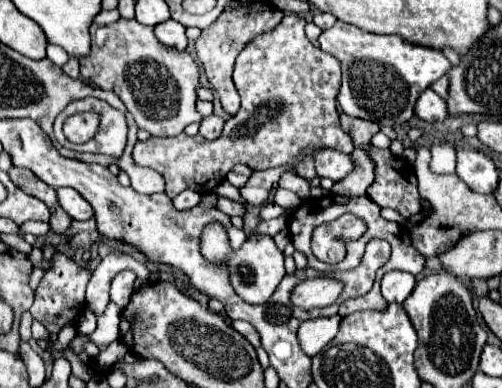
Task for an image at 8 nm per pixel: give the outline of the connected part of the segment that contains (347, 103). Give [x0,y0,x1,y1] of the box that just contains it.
[318,21,450,125]

